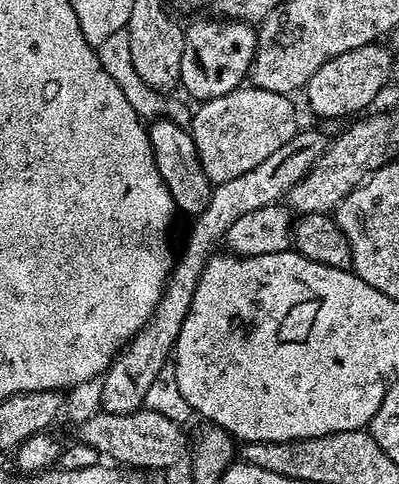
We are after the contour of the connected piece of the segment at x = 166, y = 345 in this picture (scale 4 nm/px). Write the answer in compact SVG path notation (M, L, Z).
M300 129L272 157L267 157L256 165L256 169L248 169L240 177L232 177L232 181L217 184L211 190L210 200L203 211L193 216L190 232L186 235L186 244L182 247L182 255L175 258L166 279L166 290L162 292L160 301L152 313L150 322L136 332L129 343L119 351L106 374L101 376L102 404L101 410L108 413L132 413L143 410L146 406L148 389L152 381L171 362L174 346L180 337L180 329L184 325L184 317L188 317L188 309L192 305L192 297L196 293L196 285L202 276L204 265L215 254L217 247L225 240L226 231L244 213L252 213L252 209L264 209L268 205L279 202L290 192L292 185L300 181L312 169L312 165L326 152L328 135L322 131L306 131Z

